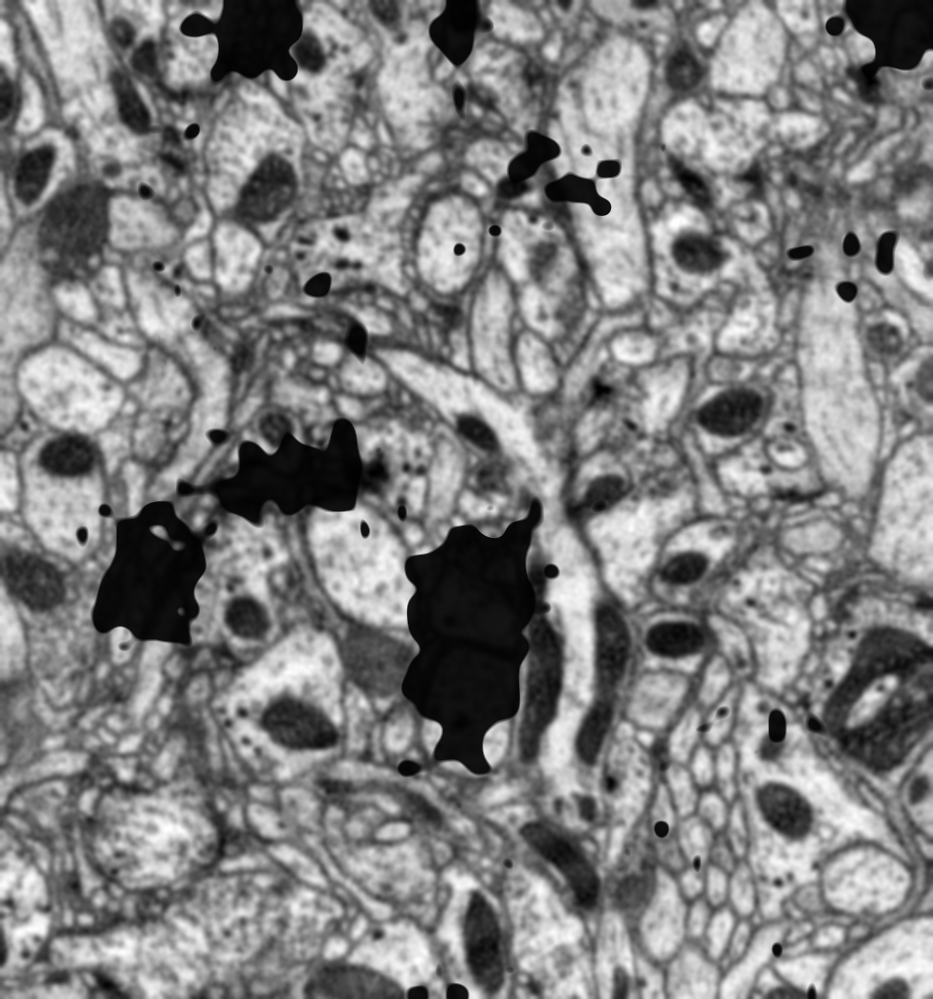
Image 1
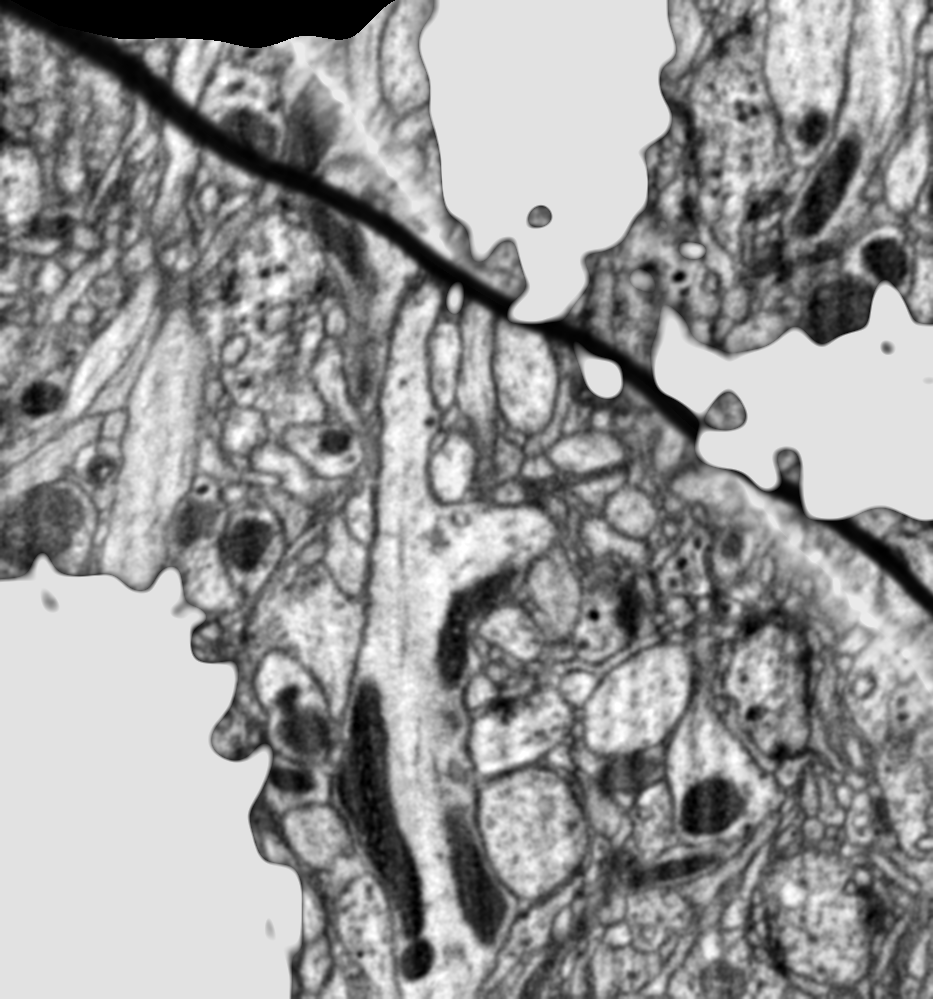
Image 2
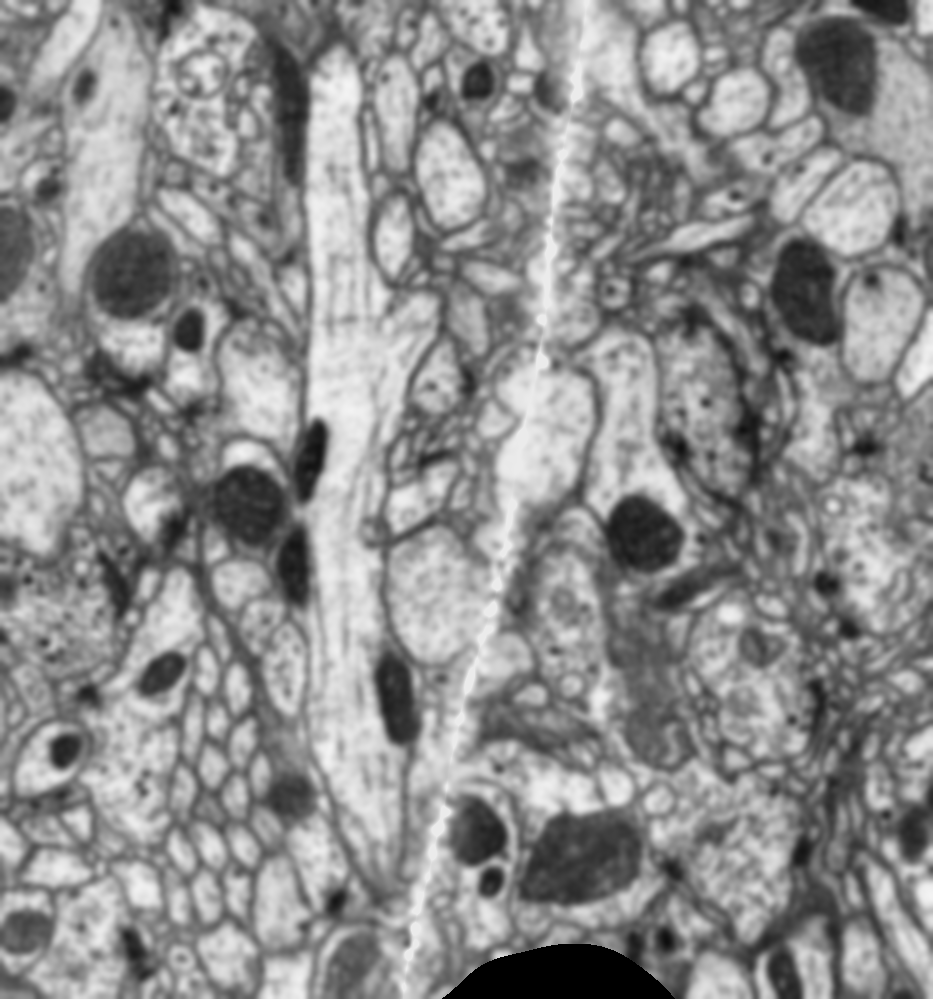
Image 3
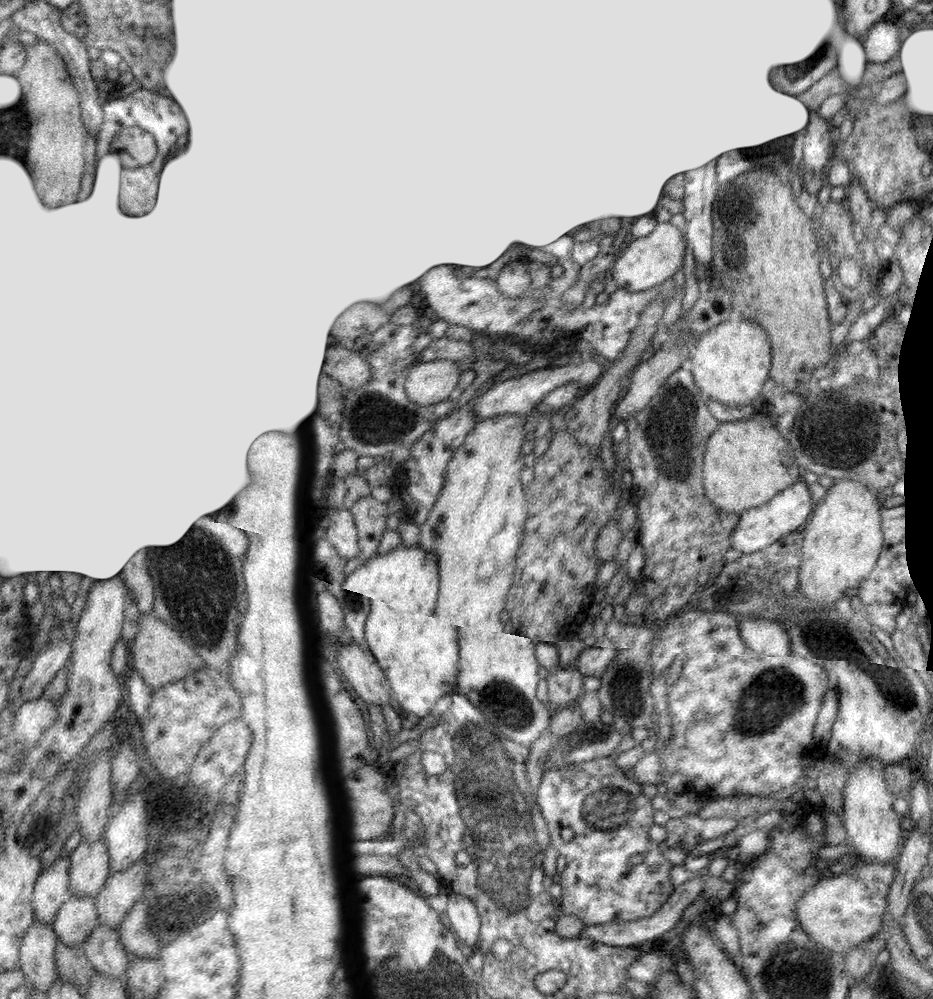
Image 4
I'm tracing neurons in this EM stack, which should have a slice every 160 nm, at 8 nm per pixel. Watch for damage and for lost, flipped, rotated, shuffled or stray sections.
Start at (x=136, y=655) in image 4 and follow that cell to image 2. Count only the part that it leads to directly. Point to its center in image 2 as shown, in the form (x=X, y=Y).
(x=315, y=833)

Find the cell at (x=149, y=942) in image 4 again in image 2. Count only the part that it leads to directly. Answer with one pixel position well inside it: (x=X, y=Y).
(x=334, y=996)

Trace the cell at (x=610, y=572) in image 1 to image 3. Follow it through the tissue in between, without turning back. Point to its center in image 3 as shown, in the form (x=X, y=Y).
(x=260, y=401)

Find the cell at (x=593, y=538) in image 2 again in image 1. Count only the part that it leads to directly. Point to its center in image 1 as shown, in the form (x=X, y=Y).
(x=354, y=409)

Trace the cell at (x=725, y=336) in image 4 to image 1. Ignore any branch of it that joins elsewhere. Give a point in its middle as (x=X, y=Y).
(x=68, y=393)

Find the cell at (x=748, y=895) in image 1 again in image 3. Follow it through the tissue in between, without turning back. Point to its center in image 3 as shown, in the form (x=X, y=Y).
(x=185, y=860)

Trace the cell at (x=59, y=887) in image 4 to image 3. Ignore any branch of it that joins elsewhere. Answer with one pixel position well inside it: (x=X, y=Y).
(x=192, y=724)

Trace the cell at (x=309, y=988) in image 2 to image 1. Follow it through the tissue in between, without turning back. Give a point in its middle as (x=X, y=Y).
(x=685, y=795)

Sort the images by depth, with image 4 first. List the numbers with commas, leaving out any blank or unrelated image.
4, 3, 2, 1

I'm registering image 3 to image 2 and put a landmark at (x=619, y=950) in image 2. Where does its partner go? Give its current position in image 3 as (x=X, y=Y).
(x=541, y=703)

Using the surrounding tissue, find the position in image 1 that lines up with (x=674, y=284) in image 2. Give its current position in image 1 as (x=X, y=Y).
(x=241, y=167)

